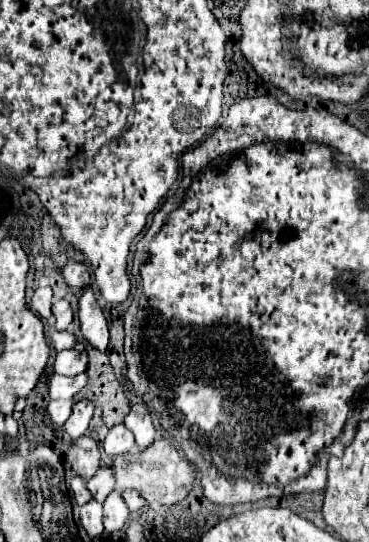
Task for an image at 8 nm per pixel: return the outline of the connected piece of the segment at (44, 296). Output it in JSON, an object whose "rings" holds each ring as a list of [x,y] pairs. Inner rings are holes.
{"rings":[[[49,286],[45,288],[37,288],[33,298],[31,298],[31,306],[33,310],[43,316],[43,318],[51,318],[51,298],[53,298],[53,292]]]}

